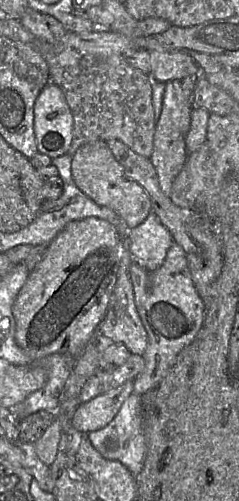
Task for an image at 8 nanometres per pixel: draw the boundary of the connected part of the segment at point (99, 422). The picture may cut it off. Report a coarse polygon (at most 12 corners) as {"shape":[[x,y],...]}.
{"shape":[[130,380],[80,403],[72,426],[83,435],[104,428],[133,391]]}

